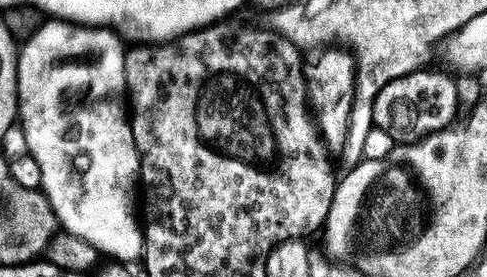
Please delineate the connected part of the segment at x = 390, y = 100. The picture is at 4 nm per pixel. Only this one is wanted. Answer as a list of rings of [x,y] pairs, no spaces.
[[[420,69],[389,81],[389,85],[377,93],[377,101],[373,101],[374,126],[385,129],[385,133],[389,133],[389,137],[400,144],[413,143],[416,139],[443,131],[456,122],[460,114],[461,104],[457,97],[455,79],[441,71],[427,70]]]

